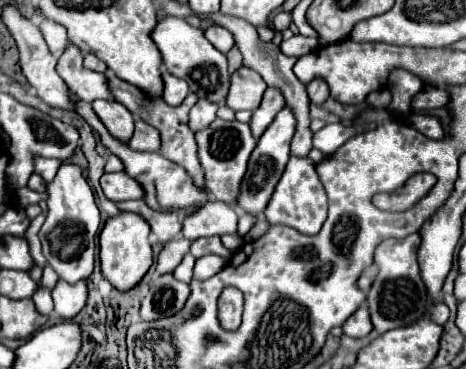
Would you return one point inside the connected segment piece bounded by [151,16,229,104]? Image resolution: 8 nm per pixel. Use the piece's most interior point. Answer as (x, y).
(187, 54)

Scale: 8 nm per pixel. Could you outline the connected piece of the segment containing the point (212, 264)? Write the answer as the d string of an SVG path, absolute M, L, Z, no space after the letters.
M219 256L199 258L197 264L195 264L195 278L199 278L199 280L211 278L211 276L215 276L217 272L223 270L223 264L225 264L225 260L219 258Z

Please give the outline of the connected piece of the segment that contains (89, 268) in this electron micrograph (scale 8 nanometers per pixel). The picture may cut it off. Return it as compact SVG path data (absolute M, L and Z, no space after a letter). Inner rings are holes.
M61 164L55 180L47 184L47 218L39 230L39 240L43 244L43 254L49 266L57 276L69 284L89 278L93 272L93 254L95 254L95 236L101 224L101 214L95 204L93 192L87 180L81 174L81 168L75 164Z

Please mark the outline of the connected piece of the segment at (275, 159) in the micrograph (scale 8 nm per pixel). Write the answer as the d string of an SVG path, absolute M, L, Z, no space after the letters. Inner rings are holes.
M283 108L277 114L277 118L269 124L263 138L257 140L257 146L251 152L249 166L241 180L241 188L239 188L239 196L237 196L237 206L243 212L247 212L251 216L261 216L263 208L267 208L267 200L271 200L271 192L275 190L275 184L279 182L279 176L283 174L283 168L289 160L289 142L293 138L293 132L295 132L295 118L289 108Z

